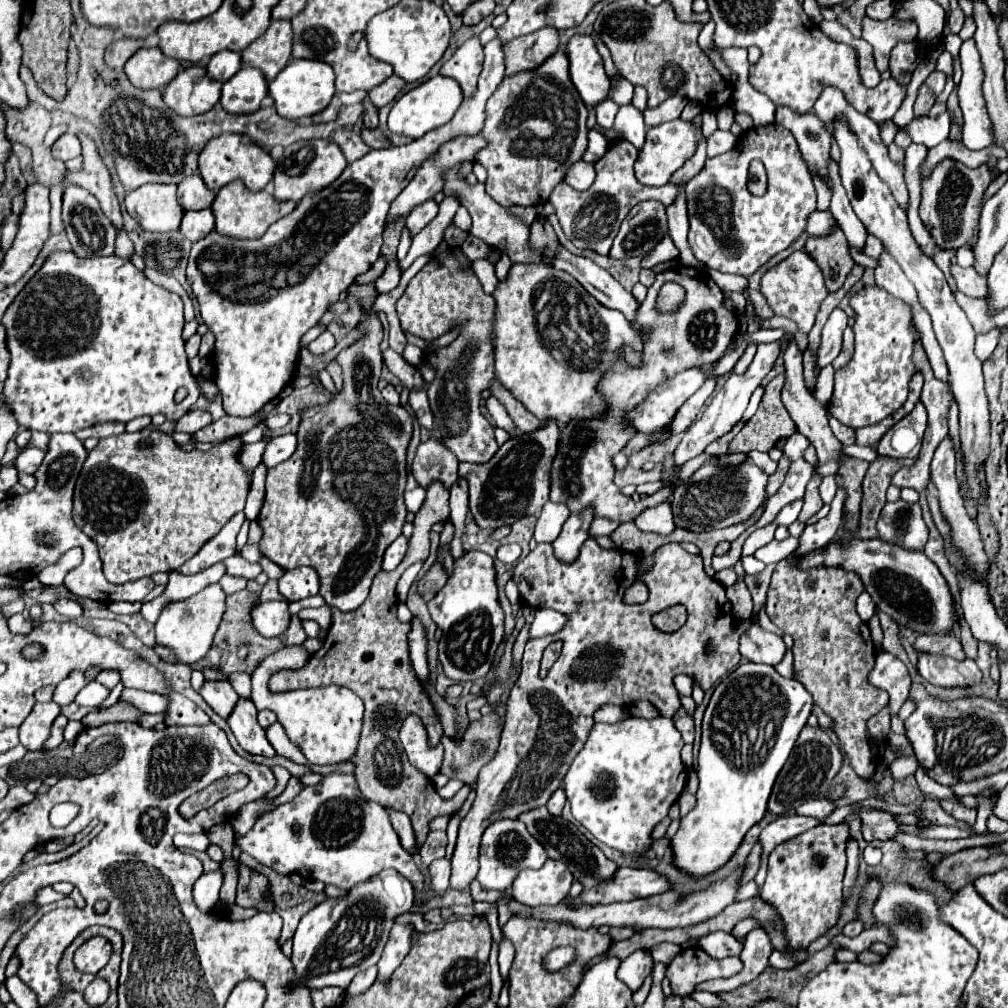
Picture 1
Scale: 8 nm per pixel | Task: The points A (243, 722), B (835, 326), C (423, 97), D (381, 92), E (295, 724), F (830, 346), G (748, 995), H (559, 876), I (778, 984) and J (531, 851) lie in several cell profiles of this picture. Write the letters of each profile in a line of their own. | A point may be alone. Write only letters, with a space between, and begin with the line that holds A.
A
B F
C
D
E
G I
H
J

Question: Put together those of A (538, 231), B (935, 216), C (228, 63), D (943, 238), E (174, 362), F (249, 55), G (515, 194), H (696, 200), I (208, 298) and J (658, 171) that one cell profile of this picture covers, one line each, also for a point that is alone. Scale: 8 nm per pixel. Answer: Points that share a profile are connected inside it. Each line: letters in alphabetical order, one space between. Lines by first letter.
A
B D
C
E
F
G
H
I
J

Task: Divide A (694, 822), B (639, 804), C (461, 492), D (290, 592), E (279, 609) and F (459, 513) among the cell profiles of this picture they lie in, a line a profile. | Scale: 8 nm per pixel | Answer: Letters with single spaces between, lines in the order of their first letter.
A
B
C F
D
E

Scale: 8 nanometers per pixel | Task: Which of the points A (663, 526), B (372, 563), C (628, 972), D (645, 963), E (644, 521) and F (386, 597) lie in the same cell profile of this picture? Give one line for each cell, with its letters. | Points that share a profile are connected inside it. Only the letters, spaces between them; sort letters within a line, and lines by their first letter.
A E
B
C D
F

